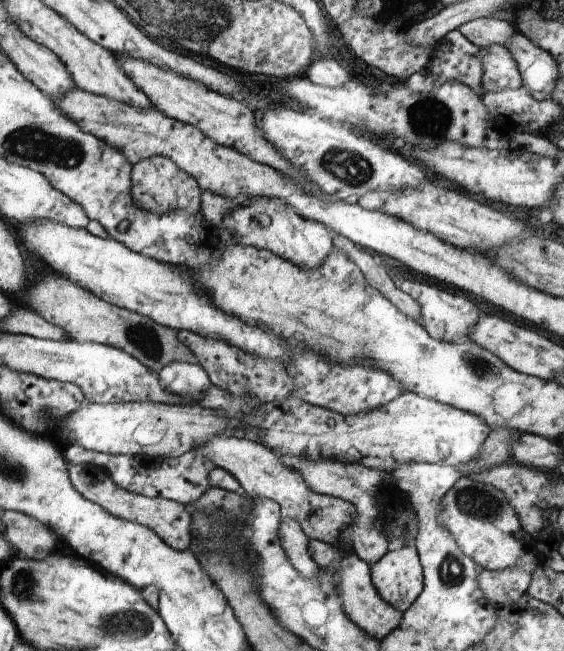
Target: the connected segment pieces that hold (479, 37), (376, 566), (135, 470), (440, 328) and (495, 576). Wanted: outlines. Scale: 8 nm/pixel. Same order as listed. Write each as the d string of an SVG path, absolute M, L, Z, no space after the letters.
M493 17L470 20L459 26L458 29L468 42L480 48L494 44L504 46L518 31L513 23Z
M416 547L388 550L372 565L372 577L380 595L403 613L424 590L424 569Z
M68 443L65 455L72 464L88 463L106 468L118 488L130 490L150 498L162 497L183 505L196 503L213 486L209 476L214 470L214 462L204 452L190 450L184 455L172 458L154 458L148 455L106 454L84 448L81 444Z
M408 278L400 284L400 289L418 302L418 306L420 306L420 324L436 340L452 343L452 340L467 338L467 336L470 336L470 332L477 327L478 308L466 296L442 290L438 286L430 286L430 284L422 284L422 282L416 282L416 280L408 280Z
M521 566L512 570L482 569L479 584L486 600L497 608L508 607L519 603L528 593L531 573L531 570L522 570Z

